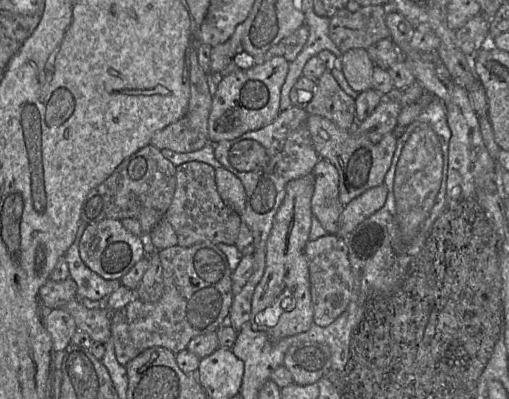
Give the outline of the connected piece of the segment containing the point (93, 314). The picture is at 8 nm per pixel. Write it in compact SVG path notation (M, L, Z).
M77 298L69 301L61 308L56 309L64 309L66 310L74 319L77 330L81 330L86 332L93 342L106 343L111 338L111 314L106 306L102 306L96 309L88 309L86 308Z

